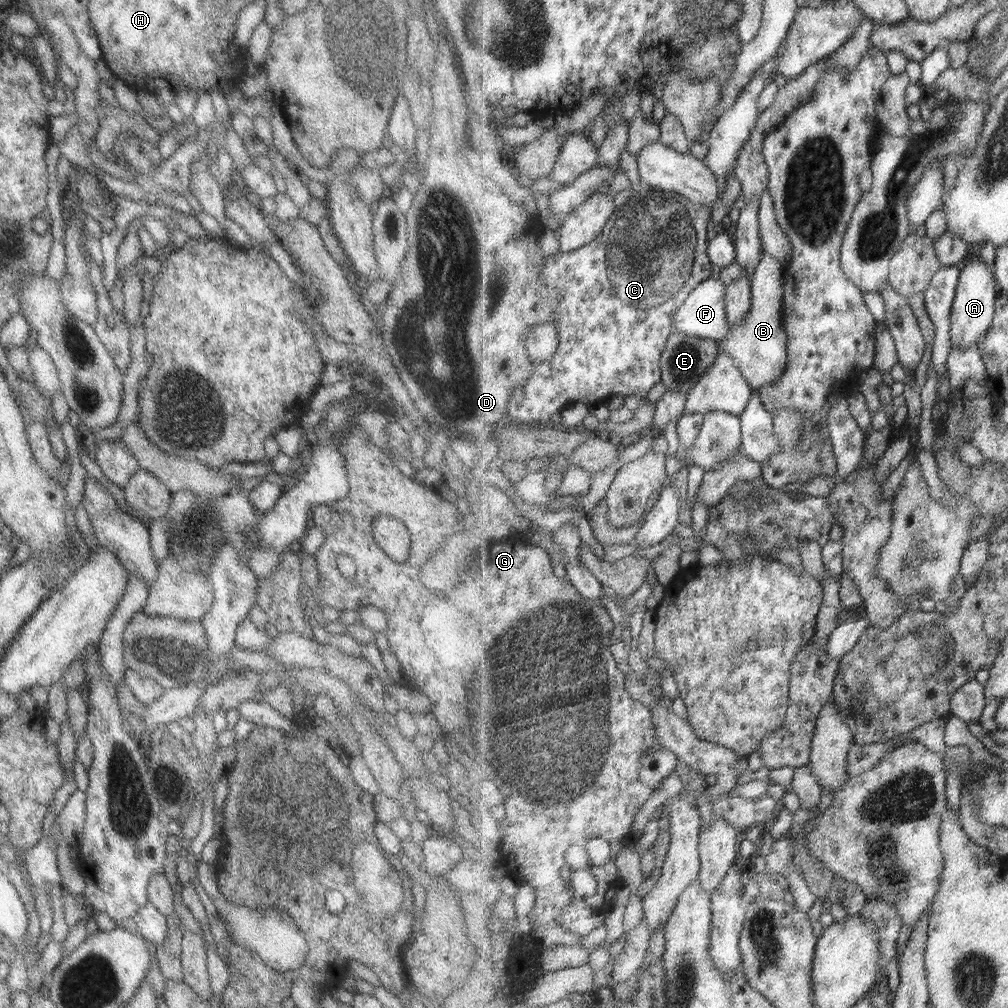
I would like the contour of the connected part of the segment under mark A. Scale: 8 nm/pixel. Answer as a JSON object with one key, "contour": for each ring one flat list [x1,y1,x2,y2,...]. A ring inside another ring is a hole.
{"contour":[[975,258,961,268,951,313,952,350,971,348,973,344,979,344,979,340,990,331,1000,292,1001,287,996,281,994,270,983,259]]}

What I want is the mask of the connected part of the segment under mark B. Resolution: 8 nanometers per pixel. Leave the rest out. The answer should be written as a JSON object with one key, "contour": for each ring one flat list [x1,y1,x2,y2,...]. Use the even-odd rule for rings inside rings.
{"contour":[[763,250,751,278,753,306,741,324,731,324,732,329,723,341,718,342,720,350,729,353,737,362,742,375,750,385,759,389,775,384,785,372,789,352,789,337,785,330,783,295,785,286,785,265,778,258]]}

